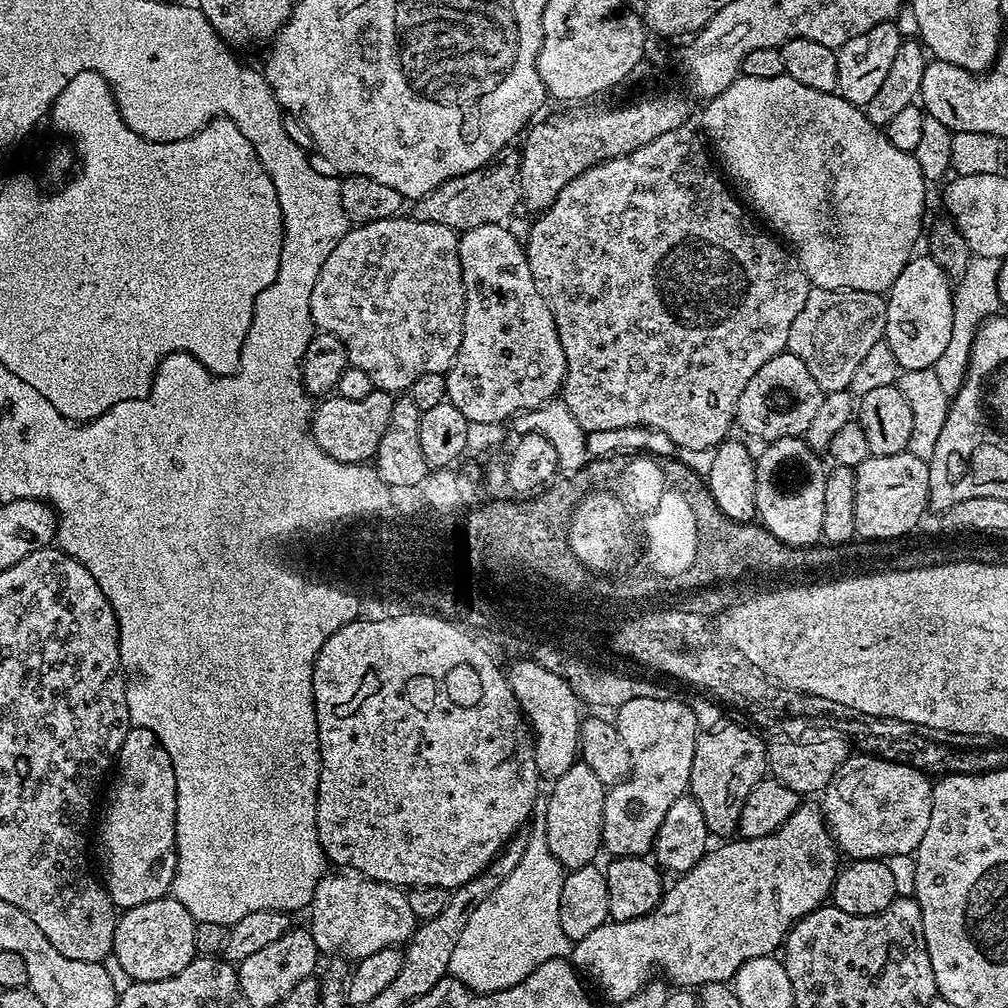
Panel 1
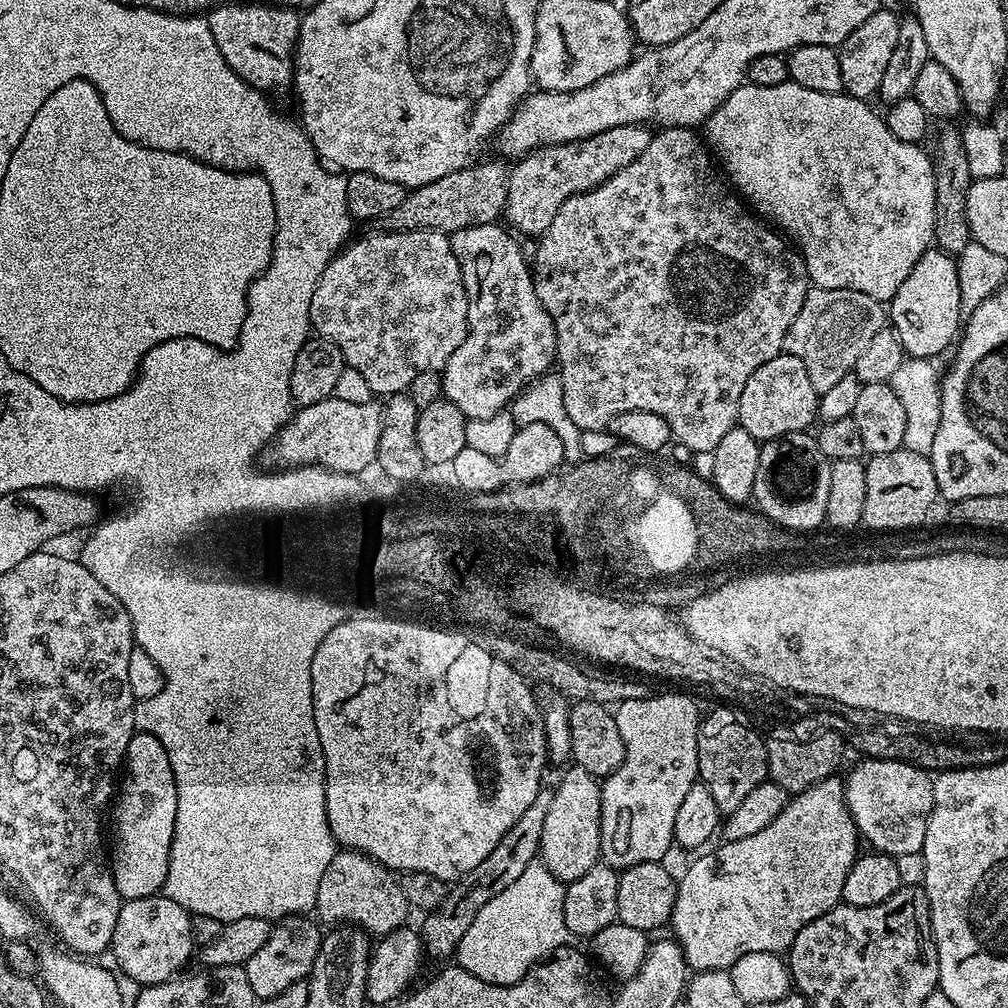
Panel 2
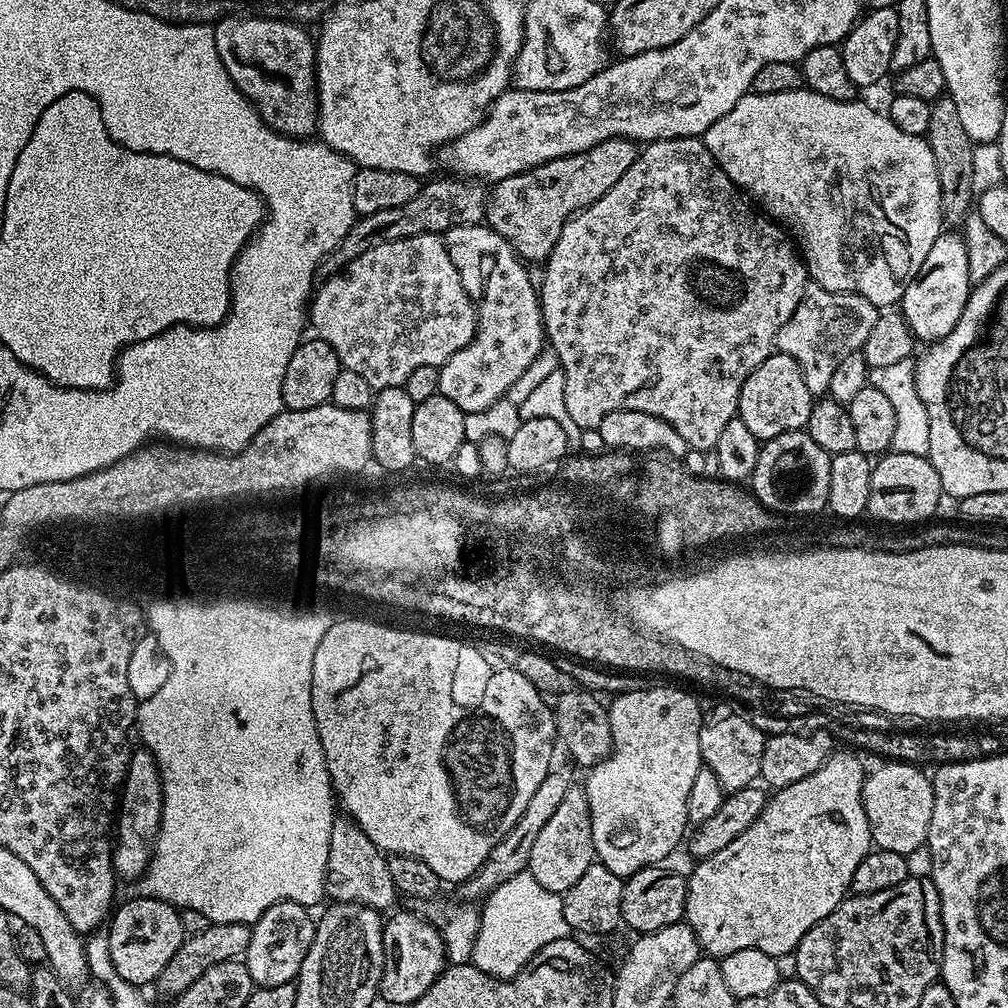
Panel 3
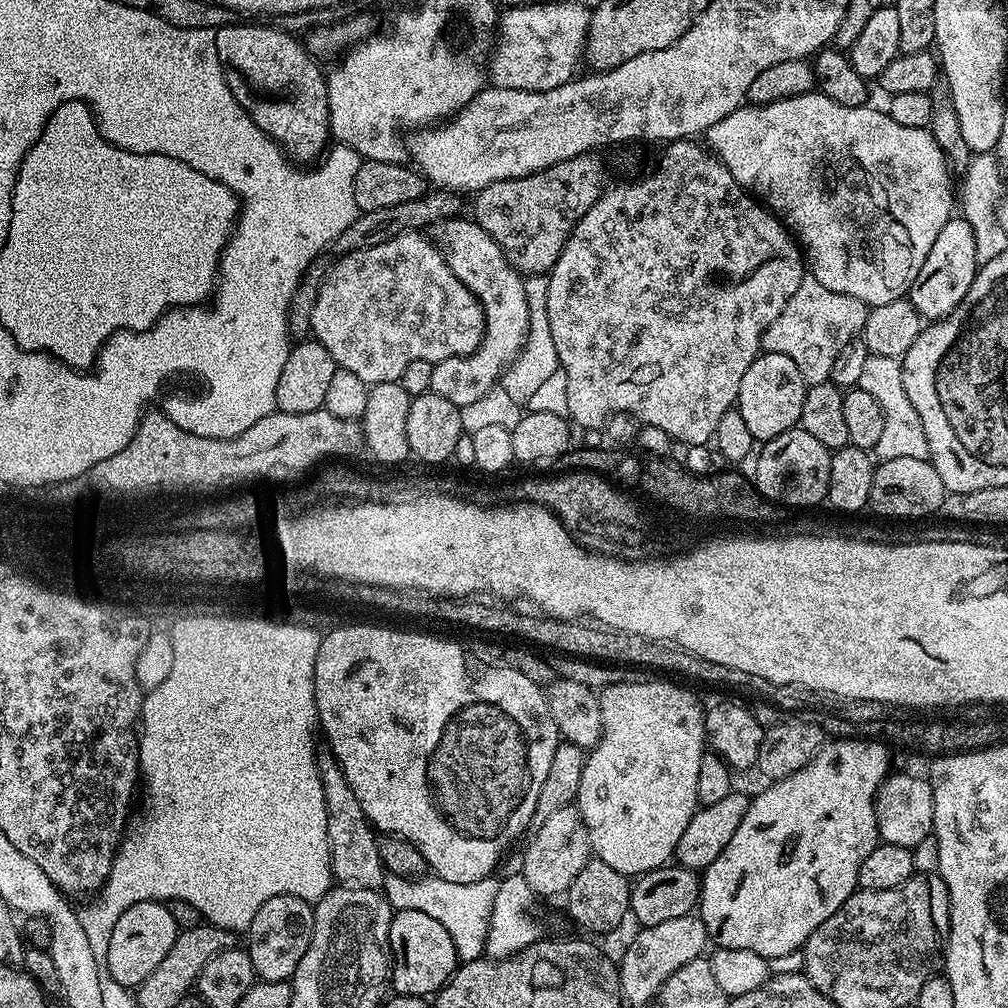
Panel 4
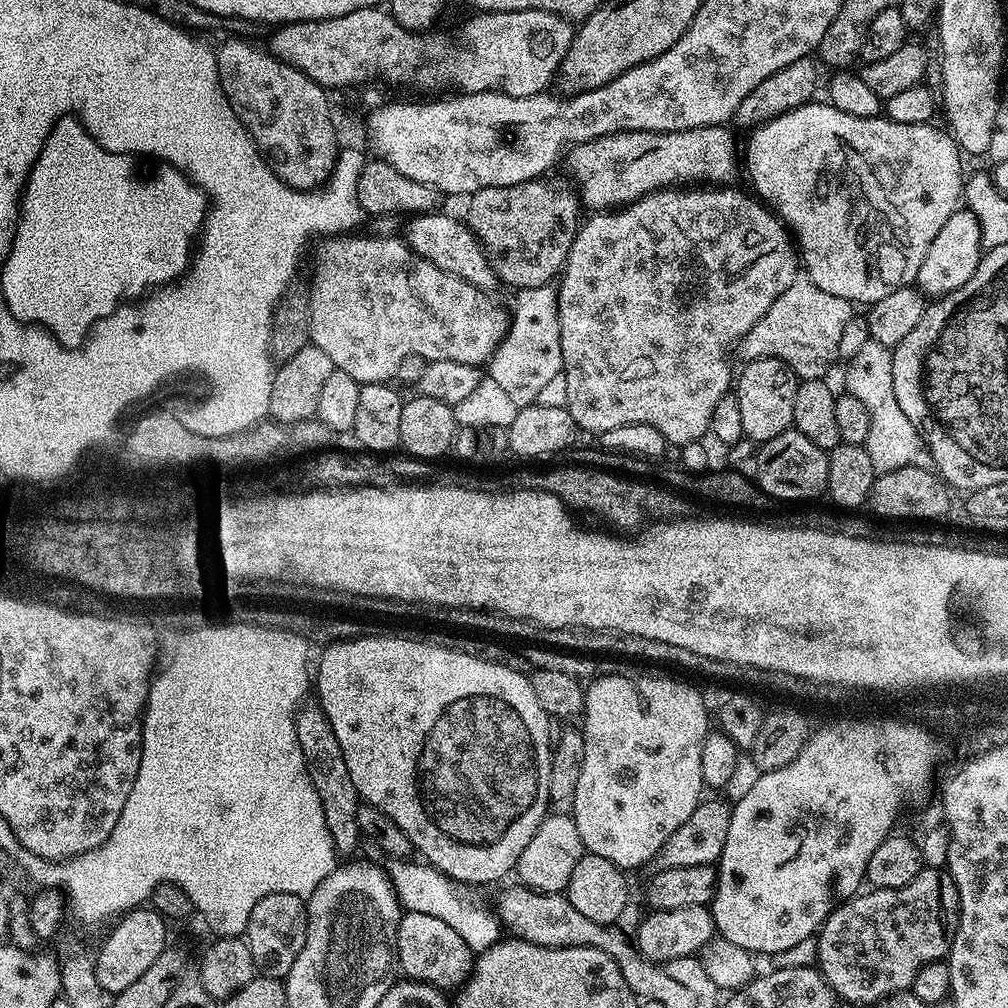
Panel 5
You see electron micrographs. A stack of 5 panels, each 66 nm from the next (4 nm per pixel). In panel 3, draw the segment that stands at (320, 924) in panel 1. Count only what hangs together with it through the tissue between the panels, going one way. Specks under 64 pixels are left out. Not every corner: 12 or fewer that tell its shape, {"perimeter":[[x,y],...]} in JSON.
{"perimeter":[[351,818],[333,819],[326,892],[391,909],[385,853]]}

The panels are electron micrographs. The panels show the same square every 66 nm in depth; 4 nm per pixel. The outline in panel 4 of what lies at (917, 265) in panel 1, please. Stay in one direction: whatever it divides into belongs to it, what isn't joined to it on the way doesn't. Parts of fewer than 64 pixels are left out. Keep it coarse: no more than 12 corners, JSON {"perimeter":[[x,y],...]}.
{"perimeter":[[942,226],[906,299],[949,316],[977,271],[974,230]]}

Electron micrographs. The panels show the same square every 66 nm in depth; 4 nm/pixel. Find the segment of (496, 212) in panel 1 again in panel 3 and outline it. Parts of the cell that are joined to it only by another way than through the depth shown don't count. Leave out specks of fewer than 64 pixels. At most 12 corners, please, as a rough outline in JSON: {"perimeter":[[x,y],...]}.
{"perimeter":[[472,178],[427,181],[405,205],[359,216],[317,265],[327,279],[360,253],[484,220]]}

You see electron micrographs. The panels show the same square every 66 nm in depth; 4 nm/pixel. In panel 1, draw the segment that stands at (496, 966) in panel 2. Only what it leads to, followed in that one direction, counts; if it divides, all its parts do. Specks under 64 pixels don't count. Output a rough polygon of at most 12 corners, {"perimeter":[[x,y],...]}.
{"perimeter":[[544,804],[510,878],[470,914],[447,975],[475,992],[571,957]]}

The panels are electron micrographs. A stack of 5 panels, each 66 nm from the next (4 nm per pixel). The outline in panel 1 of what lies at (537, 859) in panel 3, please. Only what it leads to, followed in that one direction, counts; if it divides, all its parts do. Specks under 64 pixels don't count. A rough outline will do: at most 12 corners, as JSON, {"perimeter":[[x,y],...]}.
{"perimeter":[[578,762],[552,785],[544,837],[566,870],[602,848],[606,787]]}

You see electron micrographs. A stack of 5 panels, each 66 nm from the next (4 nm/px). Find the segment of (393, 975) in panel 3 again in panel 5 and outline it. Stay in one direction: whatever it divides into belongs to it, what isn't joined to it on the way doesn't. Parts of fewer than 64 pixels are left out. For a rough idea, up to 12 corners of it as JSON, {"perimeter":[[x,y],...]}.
{"perimeter":[[433,915],[400,917],[396,958],[407,979],[456,990],[474,953]]}

